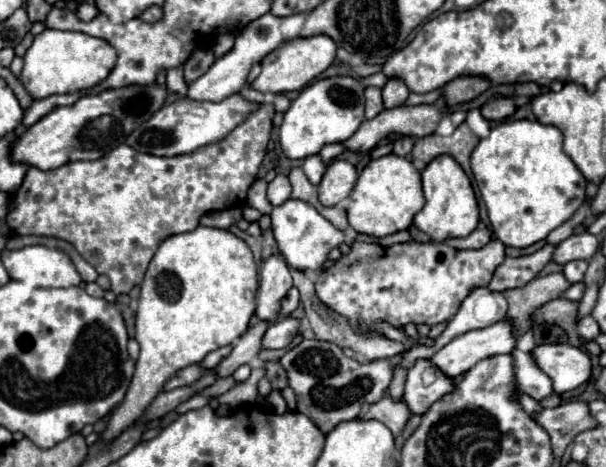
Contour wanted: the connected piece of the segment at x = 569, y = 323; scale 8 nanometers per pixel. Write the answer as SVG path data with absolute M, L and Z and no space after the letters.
M558 297L550 303L546 303L538 313L534 313L534 323L538 321L550 321L550 325L560 325L568 335L570 343L580 347L582 339L576 333L576 321L578 321L578 301L570 301L564 297Z

